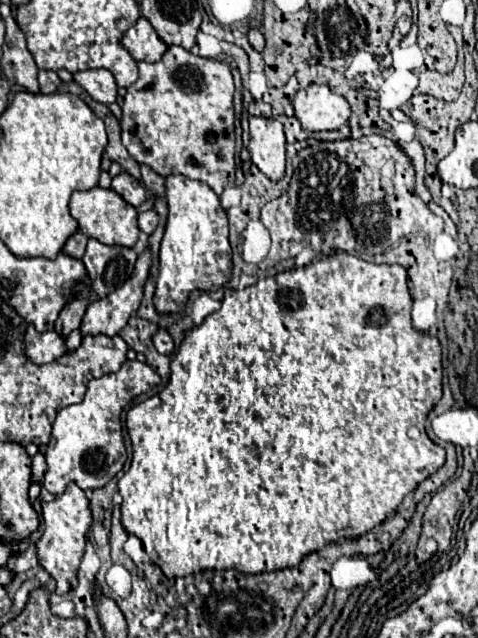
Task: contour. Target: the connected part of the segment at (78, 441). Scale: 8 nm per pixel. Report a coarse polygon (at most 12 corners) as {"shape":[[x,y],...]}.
{"shape":[[127,360],[63,408],[43,486],[103,488],[127,460],[123,408],[157,386]]}

